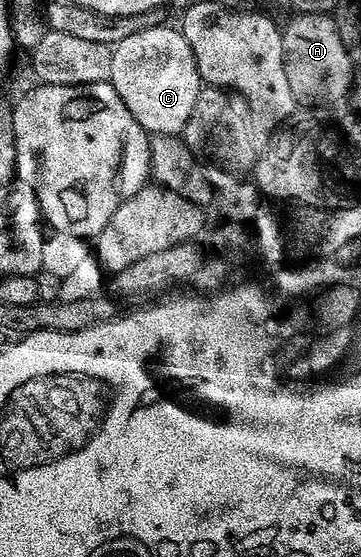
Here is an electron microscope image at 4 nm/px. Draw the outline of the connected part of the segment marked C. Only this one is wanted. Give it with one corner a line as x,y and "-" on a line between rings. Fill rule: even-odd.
178,27
146,28
137,34
129,34
111,50
113,70
110,83
117,90
121,102
137,118
140,126
148,134
156,136
180,135
193,114
197,94
201,87
197,62
189,42
185,42

